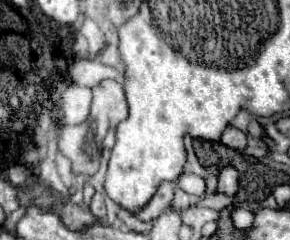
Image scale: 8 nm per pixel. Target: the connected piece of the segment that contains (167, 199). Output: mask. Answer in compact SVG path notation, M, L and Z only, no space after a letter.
M164 181L158 191L154 193L154 197L148 201L148 205L144 205L144 209L138 209L136 215L142 219L142 221L152 221L156 219L160 213L164 213L170 203L172 203L172 197L174 197L174 189L176 185L170 183L170 181Z

